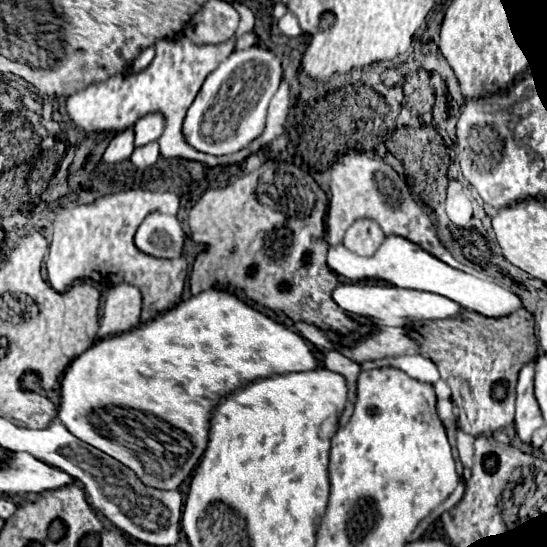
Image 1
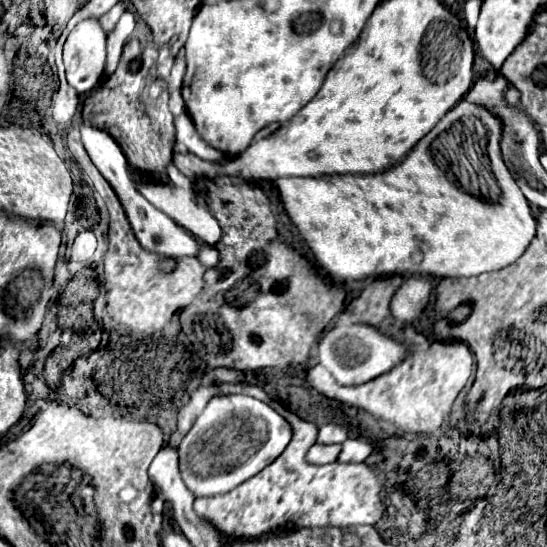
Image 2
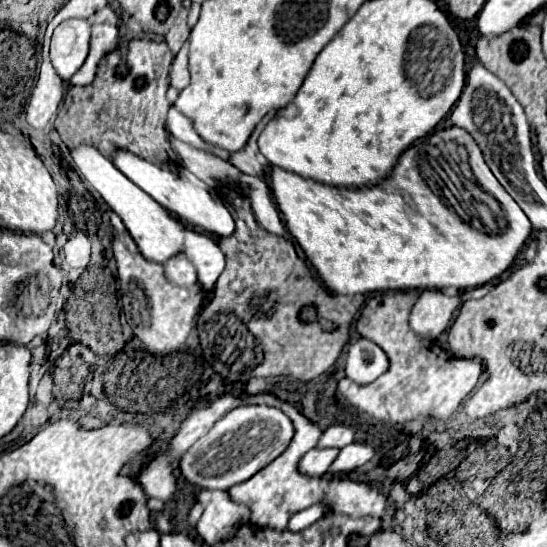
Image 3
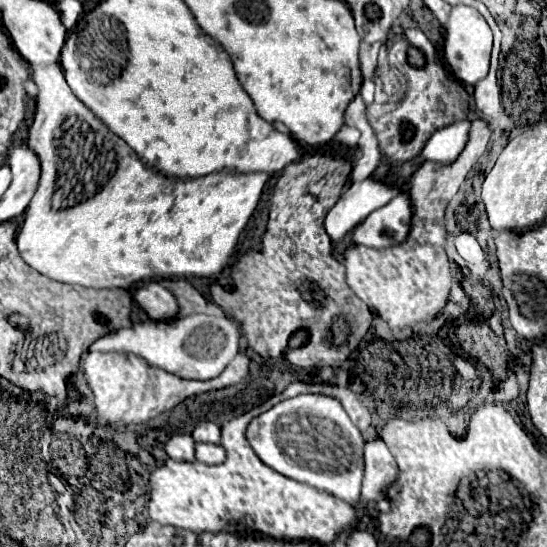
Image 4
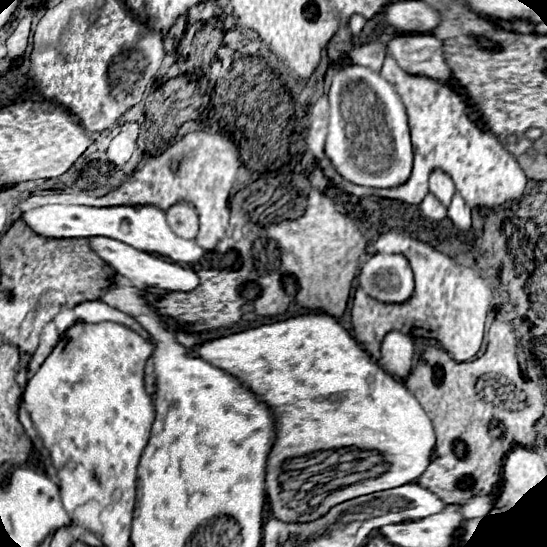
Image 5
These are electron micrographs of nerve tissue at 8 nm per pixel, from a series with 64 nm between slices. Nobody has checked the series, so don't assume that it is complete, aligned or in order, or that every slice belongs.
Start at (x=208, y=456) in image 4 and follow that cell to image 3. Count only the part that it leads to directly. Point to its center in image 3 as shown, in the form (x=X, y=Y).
(x=317, y=462)

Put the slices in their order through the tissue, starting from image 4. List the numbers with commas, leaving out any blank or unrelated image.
4, 2, 5, 1, 3

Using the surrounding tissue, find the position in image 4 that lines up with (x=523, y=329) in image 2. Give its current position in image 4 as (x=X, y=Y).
(x=30, y=336)

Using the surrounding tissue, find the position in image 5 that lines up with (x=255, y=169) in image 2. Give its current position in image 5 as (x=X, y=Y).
(x=175, y=346)

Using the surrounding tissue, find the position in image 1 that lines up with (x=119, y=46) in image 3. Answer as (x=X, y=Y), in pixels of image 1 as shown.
(x=512, y=411)

